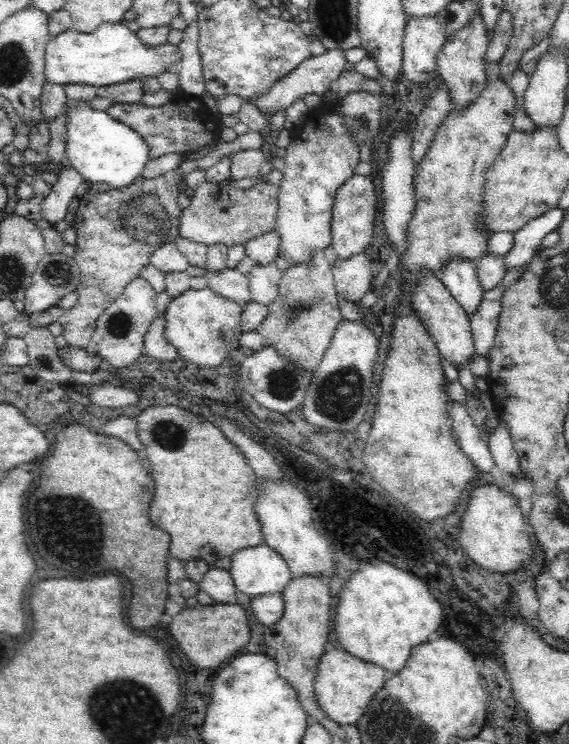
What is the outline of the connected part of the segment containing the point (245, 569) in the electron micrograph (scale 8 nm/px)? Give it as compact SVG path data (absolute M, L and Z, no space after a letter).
M266 544L236 551L230 564L228 572L236 590L251 597L281 593L291 580L284 559Z

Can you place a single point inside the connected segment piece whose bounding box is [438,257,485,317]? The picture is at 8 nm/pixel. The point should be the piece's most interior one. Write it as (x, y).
(460, 276)

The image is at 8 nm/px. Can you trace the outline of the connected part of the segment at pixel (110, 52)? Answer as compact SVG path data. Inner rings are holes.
M122 22L105 23L90 34L68 29L50 37L45 48L45 75L48 81L60 85L112 86L178 71L180 61L176 44L146 44L137 32L129 30Z

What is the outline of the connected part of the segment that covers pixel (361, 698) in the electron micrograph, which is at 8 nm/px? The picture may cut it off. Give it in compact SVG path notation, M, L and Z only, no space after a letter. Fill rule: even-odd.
M332 647L319 660L315 676L314 694L319 708L339 726L356 725L367 710L376 690L384 684L385 669L361 658L352 656L343 649Z

